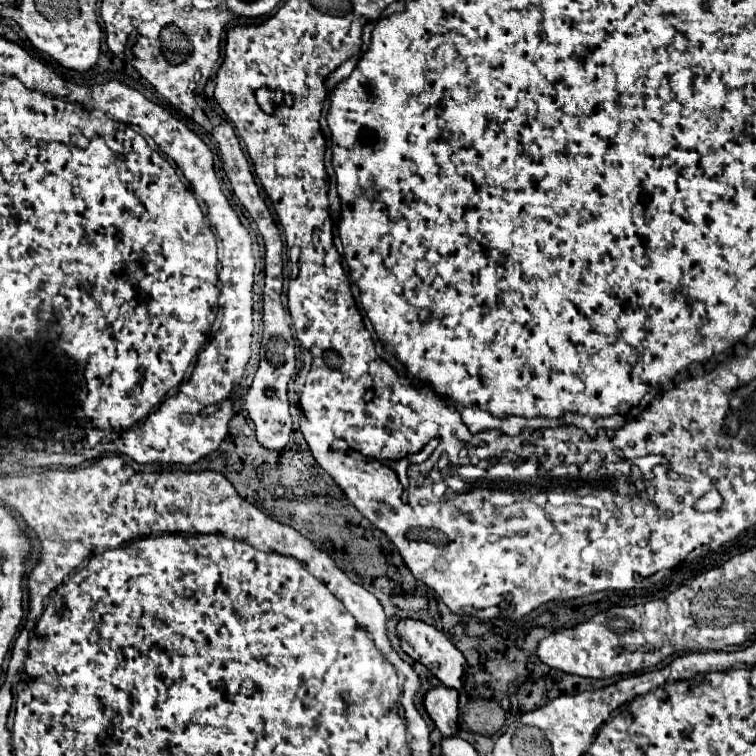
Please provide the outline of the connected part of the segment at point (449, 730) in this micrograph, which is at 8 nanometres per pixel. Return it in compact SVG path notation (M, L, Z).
M444 685L430 689L424 695L424 709L442 735L458 733L458 691Z

